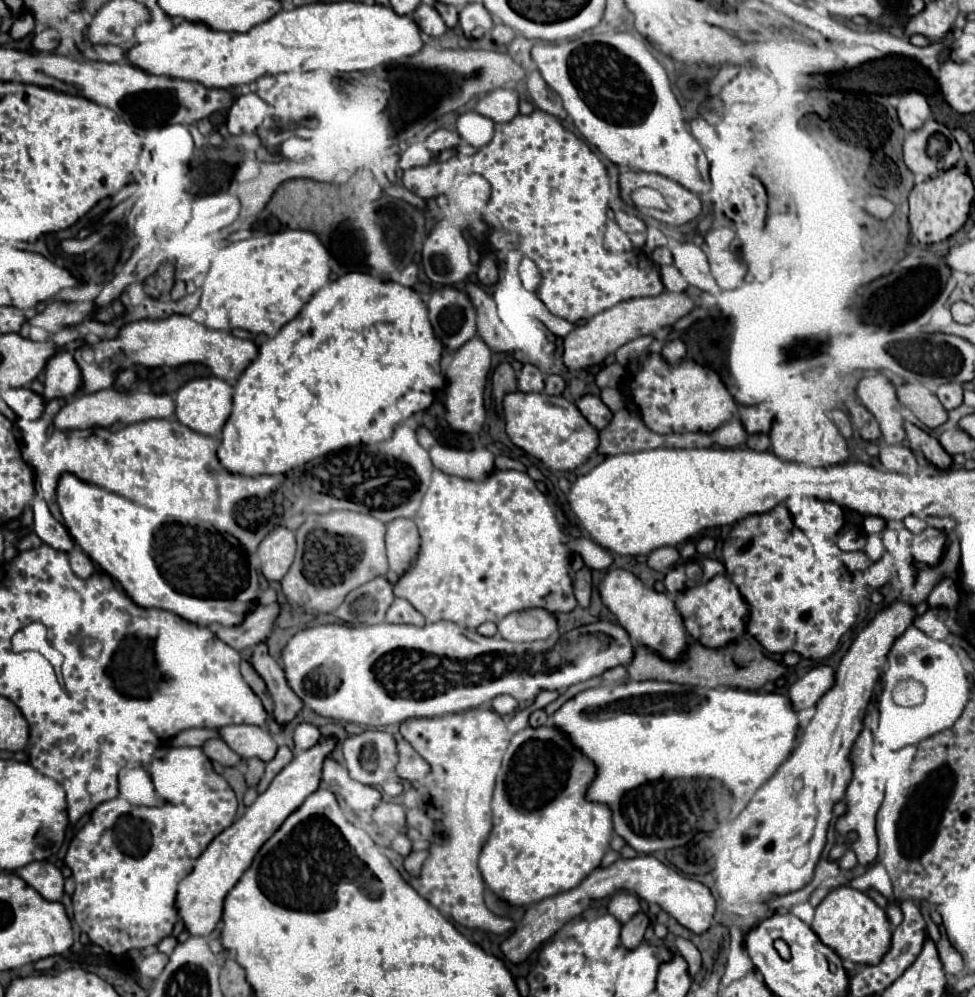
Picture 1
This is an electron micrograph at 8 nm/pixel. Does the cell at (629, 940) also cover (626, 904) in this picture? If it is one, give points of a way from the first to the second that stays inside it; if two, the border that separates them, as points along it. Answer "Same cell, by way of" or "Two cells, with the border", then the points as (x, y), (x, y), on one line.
Two cells, with the border (623, 925), (628, 920), (631, 920), (636, 914), (639, 914), (643, 910)

